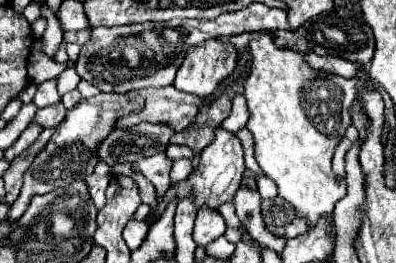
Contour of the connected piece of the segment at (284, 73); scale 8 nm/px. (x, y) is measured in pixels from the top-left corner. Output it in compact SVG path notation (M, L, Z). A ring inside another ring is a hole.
M259 31L251 33L249 41L249 55L251 55L251 71L243 81L245 99L249 107L249 121L247 129L255 137L255 159L263 173L275 181L279 195L289 201L295 211L309 221L309 227L317 223L323 213L331 213L335 203L345 197L345 181L337 179L331 171L331 157L345 135L345 129L351 125L349 107L357 93L357 83L360 72L353 79L335 77L333 73L321 73L319 69L309 69L305 65L305 55L293 49L281 49L273 41L273 33Z

